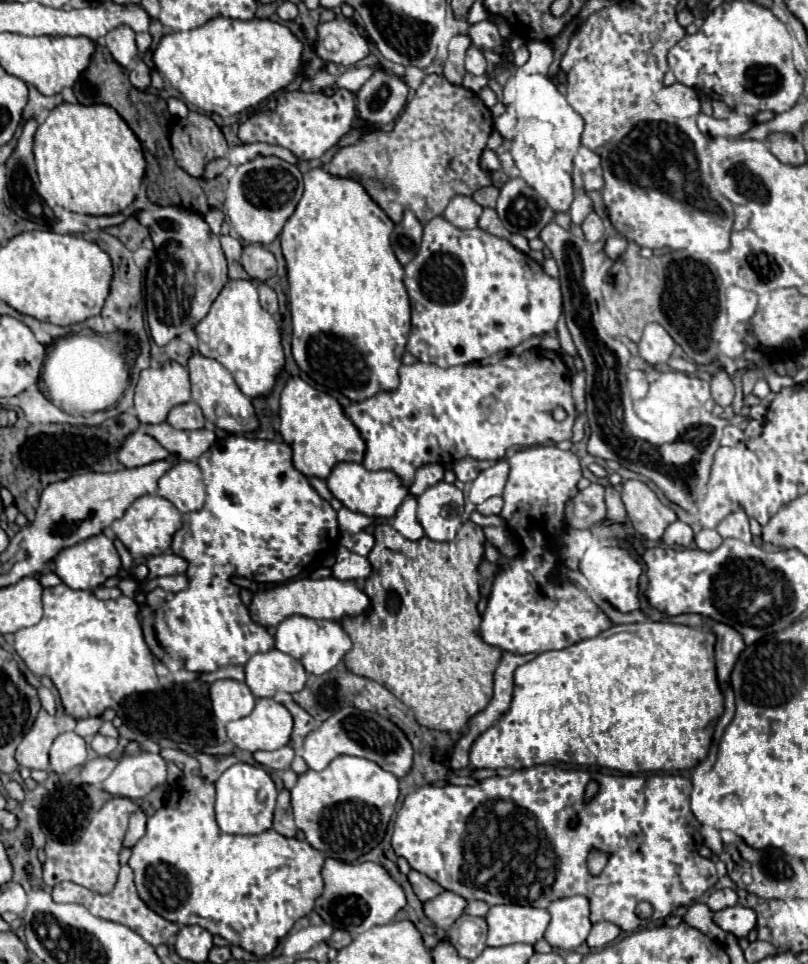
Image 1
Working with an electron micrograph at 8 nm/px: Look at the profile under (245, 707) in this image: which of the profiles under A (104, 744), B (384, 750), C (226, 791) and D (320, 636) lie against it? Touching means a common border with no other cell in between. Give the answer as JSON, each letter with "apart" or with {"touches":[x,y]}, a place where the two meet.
{"A":"apart","B":"apart","C":"apart","D":"apart"}

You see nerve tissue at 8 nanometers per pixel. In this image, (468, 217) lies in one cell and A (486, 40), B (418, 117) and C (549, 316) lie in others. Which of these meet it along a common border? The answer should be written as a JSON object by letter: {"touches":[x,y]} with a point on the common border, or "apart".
{"A":"apart","B":{"touches":[454,197]},"C":{"touches":[455,225]}}

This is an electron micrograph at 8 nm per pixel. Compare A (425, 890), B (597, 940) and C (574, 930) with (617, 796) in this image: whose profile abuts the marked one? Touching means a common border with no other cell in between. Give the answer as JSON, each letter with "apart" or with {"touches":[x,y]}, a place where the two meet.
{"A":{"touches":[430,878]},"B":{"touches":[611,923]},"C":{"touches":[576,895]}}

